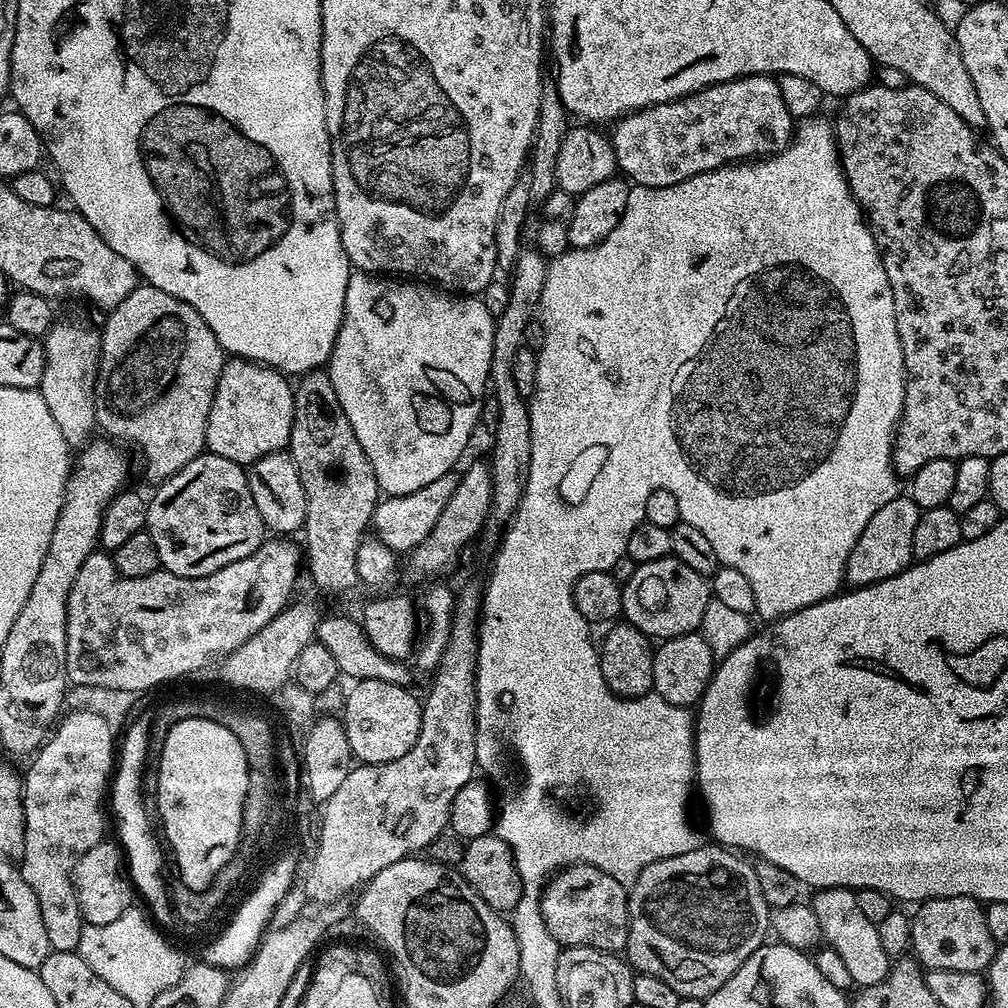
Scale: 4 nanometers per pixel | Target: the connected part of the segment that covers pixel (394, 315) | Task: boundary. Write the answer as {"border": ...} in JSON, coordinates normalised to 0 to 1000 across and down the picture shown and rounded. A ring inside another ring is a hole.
{"border":[[[356,268],[345,275],[343,296],[341,297],[341,314],[337,320],[335,333],[331,339],[329,354],[325,357],[323,368],[327,379],[331,379],[331,387],[335,391],[335,399],[347,415],[347,423],[351,423],[351,432],[359,438],[359,446],[363,446],[363,454],[367,454],[367,462],[371,462],[371,474],[375,474],[375,482],[381,492],[398,492],[411,490],[411,486],[419,486],[419,482],[427,482],[438,470],[449,467],[456,456],[456,451],[464,444],[468,437],[468,428],[476,421],[476,404],[482,392],[486,355],[490,347],[490,327],[492,319],[482,308],[479,297],[472,292],[449,292],[437,284],[425,280],[402,280],[397,276],[386,276],[381,272],[366,272]]]}

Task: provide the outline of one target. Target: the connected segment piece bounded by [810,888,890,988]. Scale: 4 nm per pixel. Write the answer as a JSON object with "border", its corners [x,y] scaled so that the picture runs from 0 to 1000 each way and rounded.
{"border":[[[819,881],[809,886],[804,893],[807,907],[811,909],[816,936],[829,943],[832,959],[839,962],[841,972],[853,980],[862,980],[879,970],[883,949],[875,942],[869,917],[855,908],[849,885],[844,881]]]}

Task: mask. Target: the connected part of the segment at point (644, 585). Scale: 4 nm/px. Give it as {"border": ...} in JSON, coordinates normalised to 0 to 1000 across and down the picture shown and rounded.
{"border":[[[669,551],[633,560],[617,582],[618,614],[655,637],[691,626],[704,594],[704,579],[700,572],[692,569],[692,565],[685,565],[681,558]]]}

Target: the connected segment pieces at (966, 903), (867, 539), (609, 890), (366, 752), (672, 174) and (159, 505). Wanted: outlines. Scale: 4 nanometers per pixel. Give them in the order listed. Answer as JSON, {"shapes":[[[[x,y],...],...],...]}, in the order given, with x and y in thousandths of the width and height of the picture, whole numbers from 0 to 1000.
{"shapes":[[[[961,889],[918,893],[905,909],[908,951],[921,962],[954,962],[975,965],[988,949],[988,932],[978,919],[977,898]]],[[[894,490],[879,498],[875,506],[859,518],[859,526],[851,534],[847,546],[841,555],[837,566],[837,574],[842,580],[852,581],[875,577],[879,573],[887,573],[895,565],[906,559],[905,539],[907,538],[907,522],[911,522],[915,505],[900,490]]],[[[569,857],[547,870],[536,889],[536,906],[560,940],[592,940],[615,946],[623,938],[624,882],[589,858]]],[[[355,675],[348,681],[341,694],[339,717],[350,751],[357,758],[378,758],[399,752],[415,732],[418,695],[412,694],[400,679]]],[[[755,73],[705,83],[675,99],[663,99],[616,115],[607,129],[605,138],[612,168],[628,184],[656,187],[722,163],[769,155],[786,142],[788,116],[780,109],[780,101],[776,101],[770,79]]],[[[203,446],[156,484],[159,485],[152,490],[151,496],[149,492],[146,497],[145,526],[153,538],[153,546],[157,546],[159,563],[164,567],[181,573],[200,573],[204,569],[212,569],[212,565],[220,565],[220,562],[228,562],[228,558],[236,558],[236,554],[252,550],[252,546],[256,546],[264,535],[260,510],[256,510],[252,490],[248,490],[243,461],[233,460],[228,458],[228,454]]]]}

